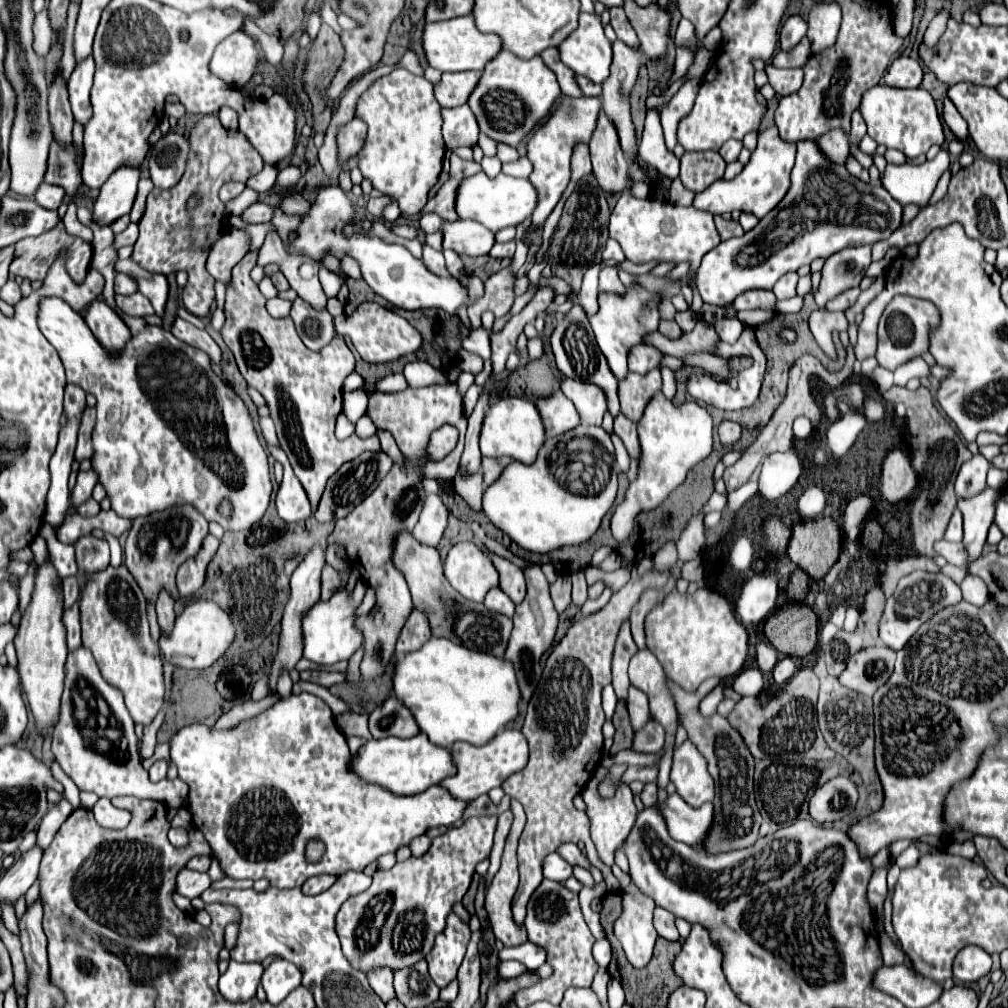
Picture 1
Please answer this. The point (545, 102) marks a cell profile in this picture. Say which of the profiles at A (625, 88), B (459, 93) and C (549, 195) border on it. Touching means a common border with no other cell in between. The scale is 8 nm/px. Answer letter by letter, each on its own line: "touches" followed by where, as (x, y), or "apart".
A: apart
B: touches (475, 88)
C: touches (546, 119)

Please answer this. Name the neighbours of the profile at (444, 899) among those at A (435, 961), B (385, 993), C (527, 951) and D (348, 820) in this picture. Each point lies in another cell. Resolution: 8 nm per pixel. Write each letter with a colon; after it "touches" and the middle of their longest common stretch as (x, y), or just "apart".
A: touches (438, 933)
B: touches (379, 966)
C: apart
D: touches (455, 823)

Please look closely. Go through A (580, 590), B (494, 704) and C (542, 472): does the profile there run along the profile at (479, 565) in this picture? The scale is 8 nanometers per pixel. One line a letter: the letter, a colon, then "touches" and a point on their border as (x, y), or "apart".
A: apart
B: apart
C: apart

